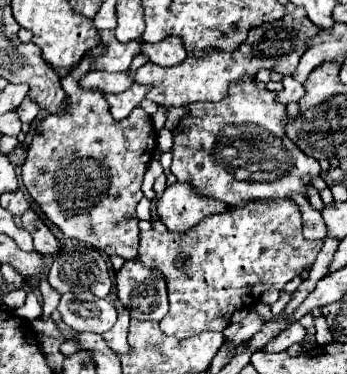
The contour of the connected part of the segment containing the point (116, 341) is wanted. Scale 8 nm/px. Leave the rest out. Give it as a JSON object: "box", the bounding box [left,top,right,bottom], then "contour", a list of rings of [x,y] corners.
{"box":[103,301,129,355],"contour":[[[117,301],[115,303],[117,311],[119,311],[119,317],[117,317],[117,323],[113,325],[113,329],[109,333],[103,335],[103,339],[107,341],[107,345],[113,349],[113,353],[117,355],[125,355],[129,353],[129,343],[127,343],[127,329],[129,329],[129,311],[121,307],[121,303]]]}

